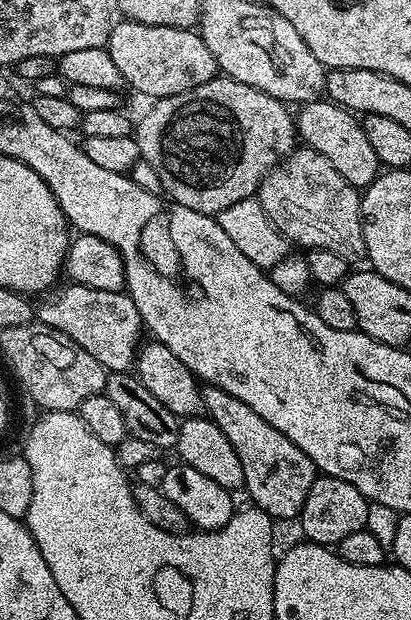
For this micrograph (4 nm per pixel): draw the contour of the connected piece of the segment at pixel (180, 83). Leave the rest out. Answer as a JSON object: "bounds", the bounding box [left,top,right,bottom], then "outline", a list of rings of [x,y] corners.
{"bounds":[108,20,220,100],"outline":[[[129,20],[115,21],[110,28],[108,49],[127,87],[147,94],[150,100],[176,96],[207,84],[220,74],[201,33],[171,26],[153,26]]]}

